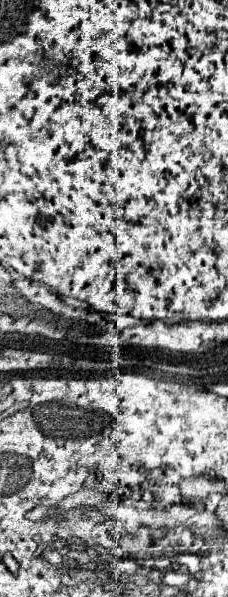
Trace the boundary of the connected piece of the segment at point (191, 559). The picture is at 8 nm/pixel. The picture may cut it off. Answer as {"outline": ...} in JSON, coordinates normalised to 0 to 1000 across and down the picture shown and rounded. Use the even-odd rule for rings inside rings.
{"outline":[[[811,926],[807,938],[798,941],[816,941],[816,948],[825,948],[825,958],[838,965],[864,968],[868,972],[882,970],[882,953],[873,950],[873,943],[882,938],[882,931],[873,928],[838,928]]]}

